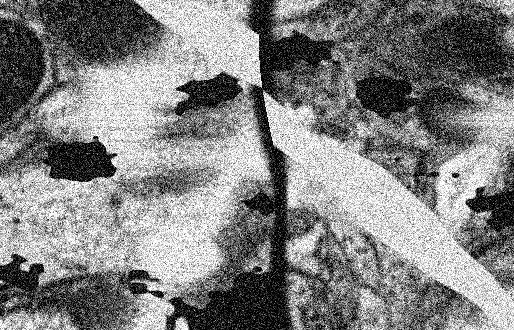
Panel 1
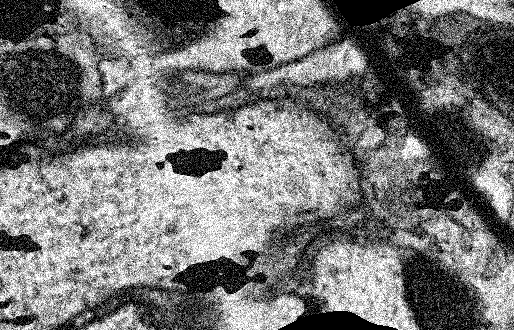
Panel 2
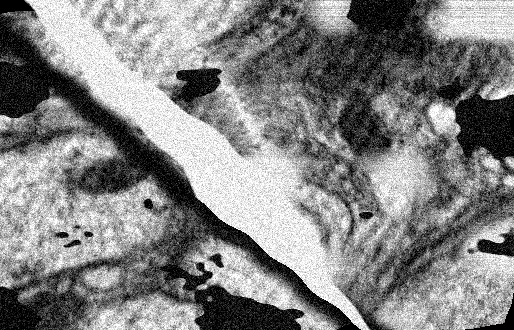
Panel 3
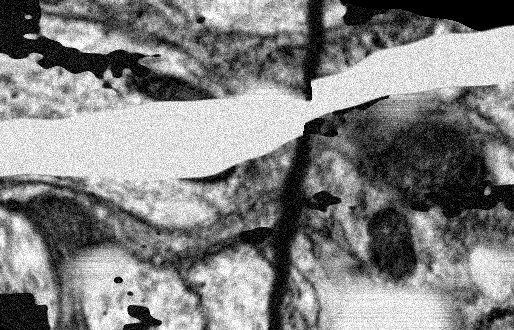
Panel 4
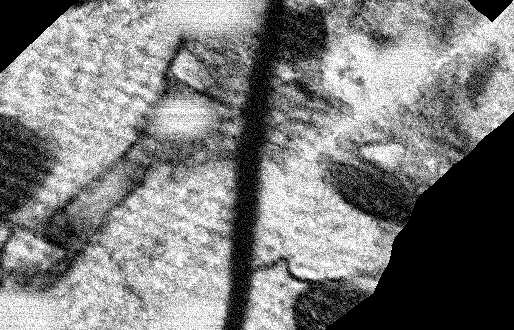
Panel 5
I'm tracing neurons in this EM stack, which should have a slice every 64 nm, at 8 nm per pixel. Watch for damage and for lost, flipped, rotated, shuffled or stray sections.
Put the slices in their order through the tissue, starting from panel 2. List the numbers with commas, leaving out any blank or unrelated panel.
2, 5, 1, 3, 4

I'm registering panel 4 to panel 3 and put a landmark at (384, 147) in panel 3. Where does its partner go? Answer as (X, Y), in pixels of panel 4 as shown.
(408, 263)

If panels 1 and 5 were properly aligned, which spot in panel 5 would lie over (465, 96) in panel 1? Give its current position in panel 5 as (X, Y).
(291, 13)

